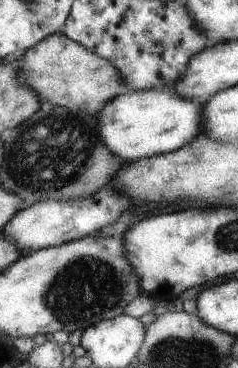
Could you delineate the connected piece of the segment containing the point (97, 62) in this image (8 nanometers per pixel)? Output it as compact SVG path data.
M61 32L54 33L28 48L17 63L21 66L18 79L28 89L33 89L40 104L49 103L70 111L96 114L116 95L125 91L124 84L121 84L121 75L114 64L69 40Z

